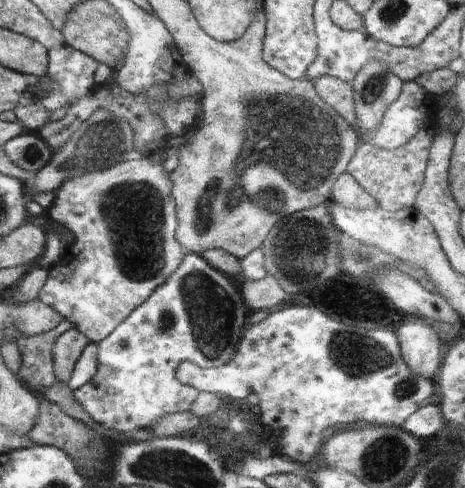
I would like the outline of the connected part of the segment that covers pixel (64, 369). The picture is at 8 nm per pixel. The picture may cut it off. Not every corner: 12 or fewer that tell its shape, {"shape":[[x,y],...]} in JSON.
{"shape":[[74,329],[54,341],[52,354],[59,382],[71,380],[89,341]]}

